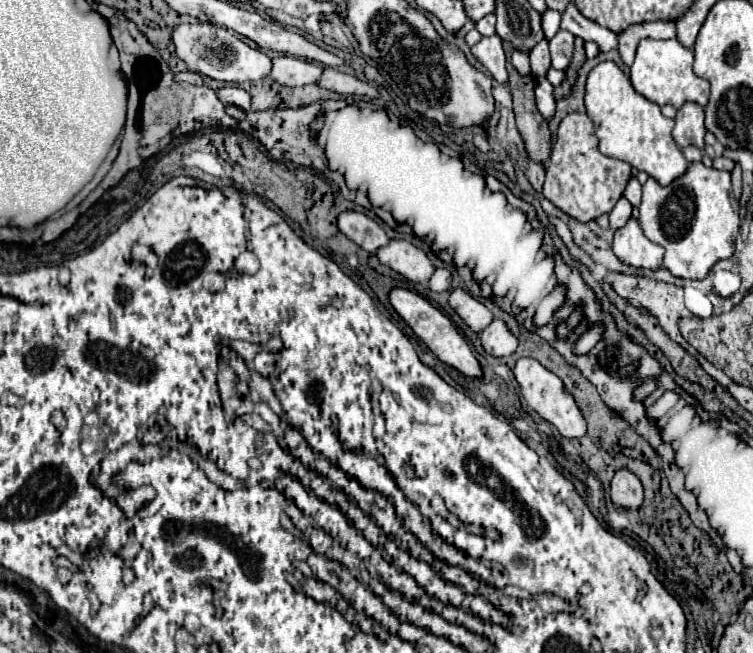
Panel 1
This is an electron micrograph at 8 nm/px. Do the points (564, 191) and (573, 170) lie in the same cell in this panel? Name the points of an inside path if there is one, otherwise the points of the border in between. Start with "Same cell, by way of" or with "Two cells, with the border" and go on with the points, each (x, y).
Same cell, by way of (567, 172)

